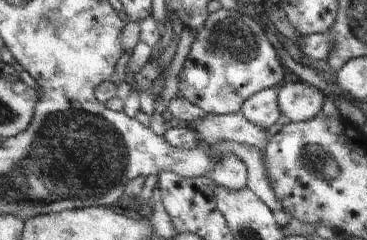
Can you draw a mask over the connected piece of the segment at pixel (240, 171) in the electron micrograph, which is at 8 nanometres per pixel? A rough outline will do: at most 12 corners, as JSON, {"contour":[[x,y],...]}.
{"contour":[[233,154],[219,160],[211,174],[217,186],[241,192],[249,186],[249,168]]}

